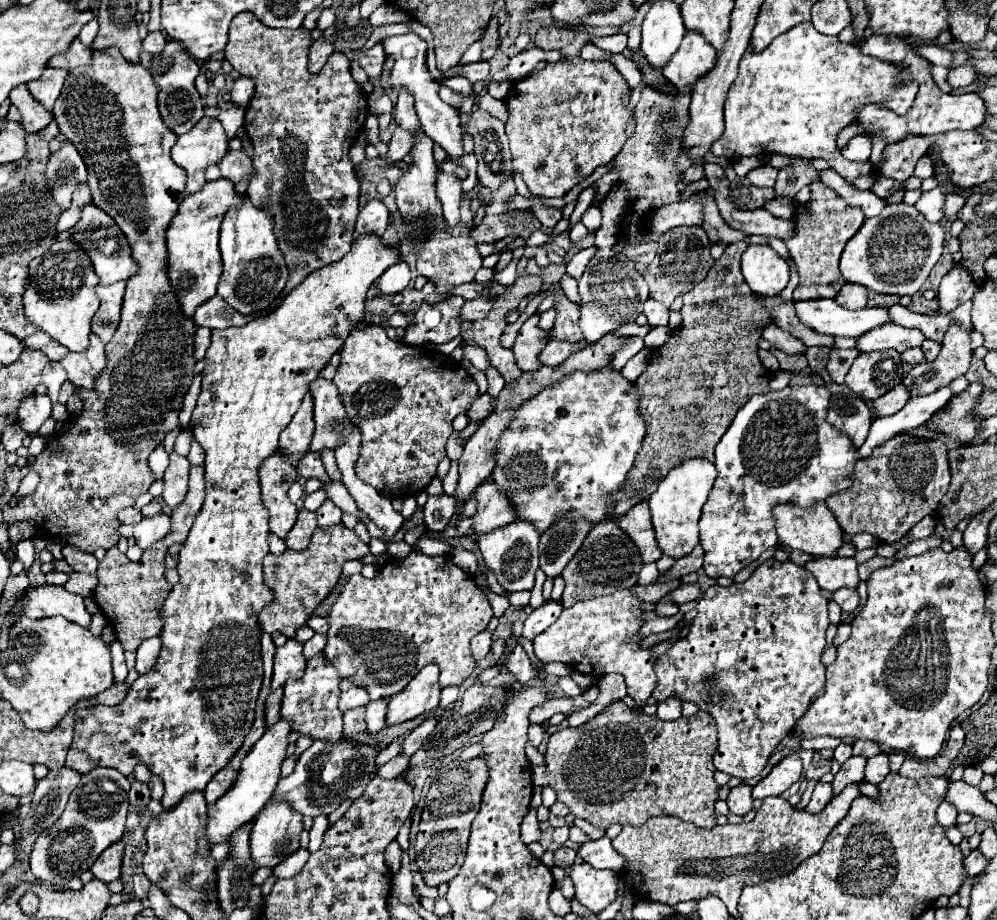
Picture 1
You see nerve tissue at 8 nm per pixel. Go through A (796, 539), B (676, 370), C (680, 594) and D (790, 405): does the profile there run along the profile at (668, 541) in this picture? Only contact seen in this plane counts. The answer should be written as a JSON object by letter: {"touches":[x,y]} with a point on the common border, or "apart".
{"A":"apart","B":{"touches":[676,466]},"C":"apart","D":{"touches":[705,502]}}

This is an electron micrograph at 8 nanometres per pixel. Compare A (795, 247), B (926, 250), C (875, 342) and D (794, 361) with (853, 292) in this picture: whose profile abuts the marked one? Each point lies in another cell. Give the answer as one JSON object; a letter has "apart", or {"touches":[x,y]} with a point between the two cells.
{"A":{"touches":[840,290]},"B":{"touches":[859,284]},"C":"apart","D":"apart"}

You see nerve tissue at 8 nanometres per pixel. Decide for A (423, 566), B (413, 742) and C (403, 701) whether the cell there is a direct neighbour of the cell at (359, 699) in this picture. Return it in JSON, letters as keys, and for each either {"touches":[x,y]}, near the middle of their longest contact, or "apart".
{"A":{"touches":[358,686]},"B":"apart","C":"apart"}

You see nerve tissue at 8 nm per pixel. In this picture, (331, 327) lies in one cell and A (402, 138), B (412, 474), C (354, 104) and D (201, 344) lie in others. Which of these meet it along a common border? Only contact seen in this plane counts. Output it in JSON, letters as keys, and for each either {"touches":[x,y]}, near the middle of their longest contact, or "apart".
{"A":"apart","B":{"touches":[346,338]},"C":{"touches":[324,266]},"D":{"touches":[209,345]}}

